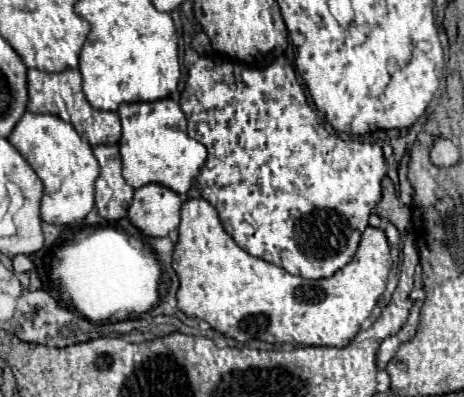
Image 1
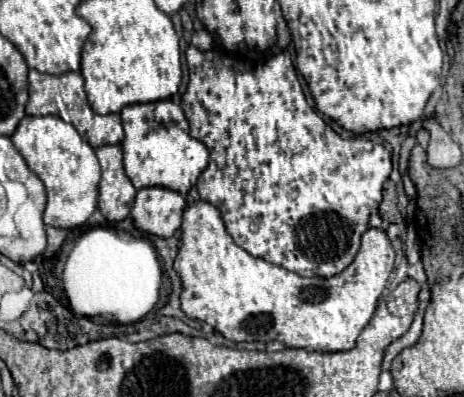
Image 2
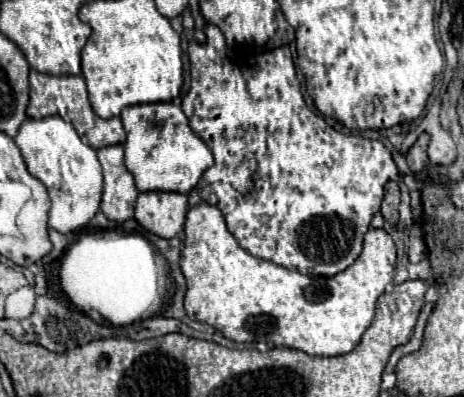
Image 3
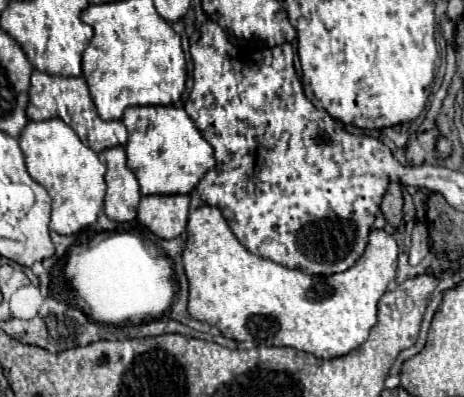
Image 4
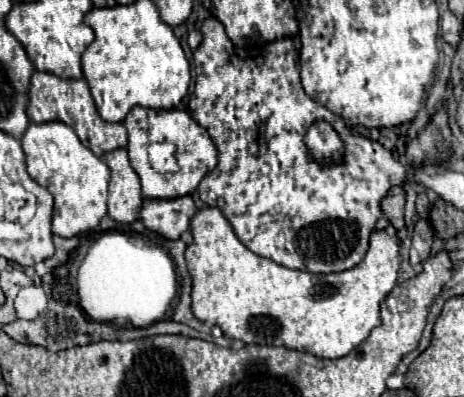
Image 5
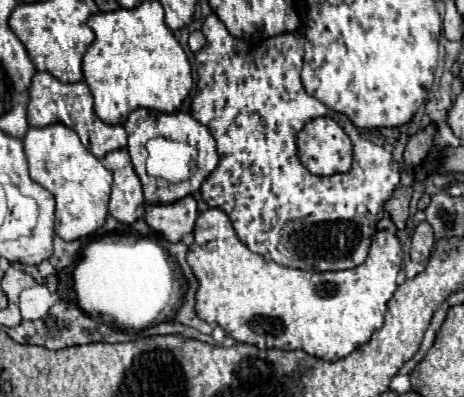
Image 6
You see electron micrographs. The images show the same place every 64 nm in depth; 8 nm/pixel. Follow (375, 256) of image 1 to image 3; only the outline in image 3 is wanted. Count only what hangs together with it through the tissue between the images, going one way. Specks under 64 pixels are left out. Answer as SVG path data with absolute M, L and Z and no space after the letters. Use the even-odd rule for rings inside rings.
M206 202L188 210L184 232L186 240L180 268L188 284L184 308L192 320L214 326L218 332L234 342L264 342L268 346L288 346L312 356L340 356L348 354L360 344L362 334L370 328L374 320L376 300L392 282L396 268L396 244L386 230L376 228L370 228L366 232L360 258L336 276L306 276L274 262L254 258L228 232L222 212Z

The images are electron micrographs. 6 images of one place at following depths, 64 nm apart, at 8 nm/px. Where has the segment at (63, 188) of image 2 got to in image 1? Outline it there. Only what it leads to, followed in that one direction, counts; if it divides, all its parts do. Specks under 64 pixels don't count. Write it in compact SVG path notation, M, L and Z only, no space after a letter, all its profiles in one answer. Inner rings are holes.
M32 112L22 116L8 140L44 182L44 198L40 208L42 220L56 226L80 224L94 208L94 184L100 176L100 166L92 154L92 146L84 142L74 126L64 122L60 116Z

